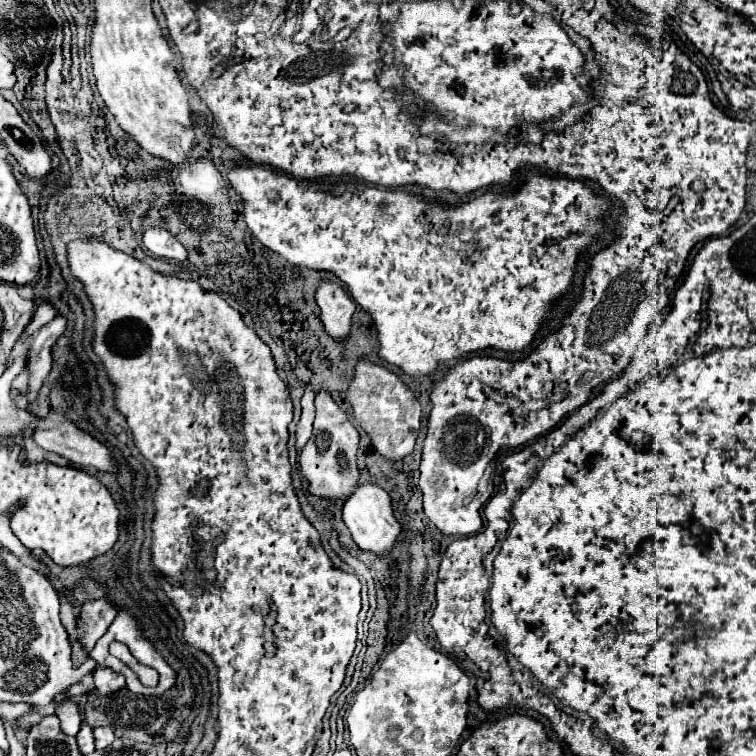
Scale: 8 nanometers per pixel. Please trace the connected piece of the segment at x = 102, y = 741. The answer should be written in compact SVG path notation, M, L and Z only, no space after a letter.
M96 727L94 729L94 743L96 743L96 749L106 749L108 745L112 745L114 741L114 731L110 727Z

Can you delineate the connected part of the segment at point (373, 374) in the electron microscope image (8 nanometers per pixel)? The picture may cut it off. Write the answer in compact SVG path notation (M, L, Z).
M358 359L354 367L354 379L346 391L346 401L354 409L356 425L368 433L372 451L390 461L404 459L414 451L422 409L410 387L394 371L368 359Z

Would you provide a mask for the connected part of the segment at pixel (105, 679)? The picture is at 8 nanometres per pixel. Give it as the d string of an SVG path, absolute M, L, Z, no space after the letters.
M96 667L96 669L92 671L92 675L94 675L96 691L98 691L100 695L110 695L110 693L114 693L114 691L118 691L118 689L126 687L124 677L122 677L122 675L118 675L118 673L114 673L112 669Z

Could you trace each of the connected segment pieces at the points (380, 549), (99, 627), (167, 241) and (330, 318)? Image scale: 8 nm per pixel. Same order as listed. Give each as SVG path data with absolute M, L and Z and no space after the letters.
M376 483L358 485L358 489L346 499L344 523L350 529L354 543L360 549L372 551L376 555L386 555L390 551L390 547L394 545L398 533L400 533L400 523L394 519L394 513L392 513L390 495L382 487L378 487Z
M96 599L82 605L82 613L78 617L78 641L86 651L90 651L106 633L116 613L118 611L106 599Z
M148 227L142 235L142 241L144 241L144 247L156 257L176 261L176 263L186 261L184 245L170 231L162 227Z
M322 279L316 289L316 303L322 311L320 319L322 319L328 335L346 339L350 333L352 313L356 311L356 305L346 295L346 291L338 283L334 283L330 279Z

